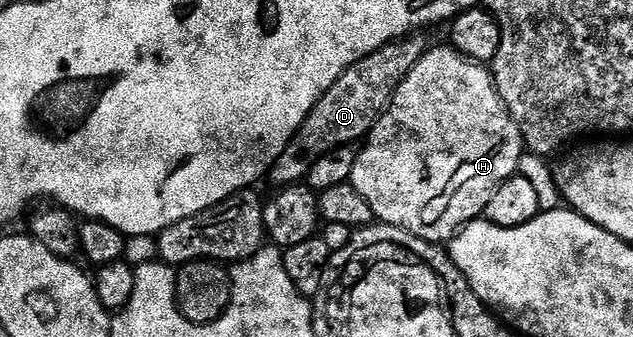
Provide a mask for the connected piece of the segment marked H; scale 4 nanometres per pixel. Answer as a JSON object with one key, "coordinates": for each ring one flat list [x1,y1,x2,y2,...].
{"coordinates":[[444,47,444,49,428,48,427,54,417,63,417,67,413,67,409,71,409,75,405,75,405,79,397,87,393,99,387,104,387,110,379,114,379,120,375,122,371,132,367,134,361,148,356,152,353,175,349,184,364,197,365,203,369,203,369,207,373,207,376,222,392,225,405,230,407,233,417,235,421,239,436,243,450,242,451,238,468,221,480,220,486,214,489,199,493,199,497,187,501,187,501,183,505,183,520,172,519,160,522,159,523,153,525,154,523,136,519,134,517,123,509,115,509,111,497,91,490,68,486,64,462,57,456,49,450,47]]}

